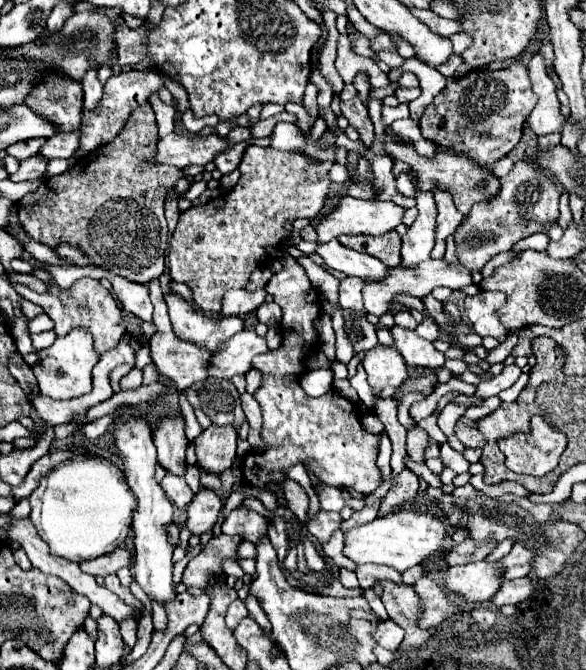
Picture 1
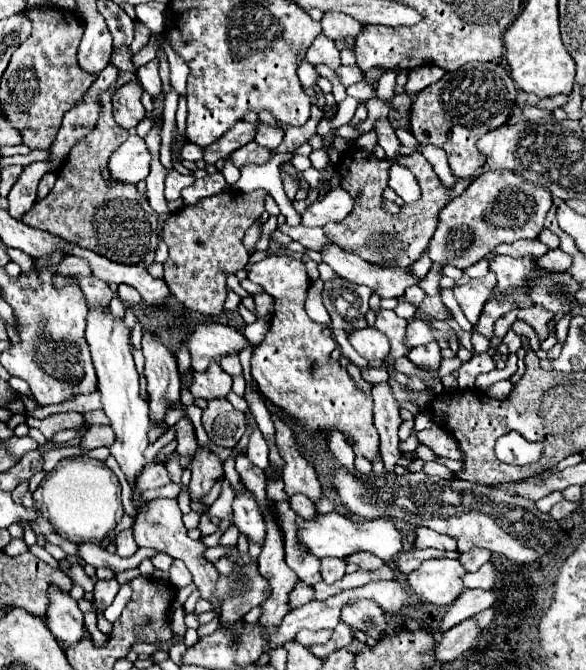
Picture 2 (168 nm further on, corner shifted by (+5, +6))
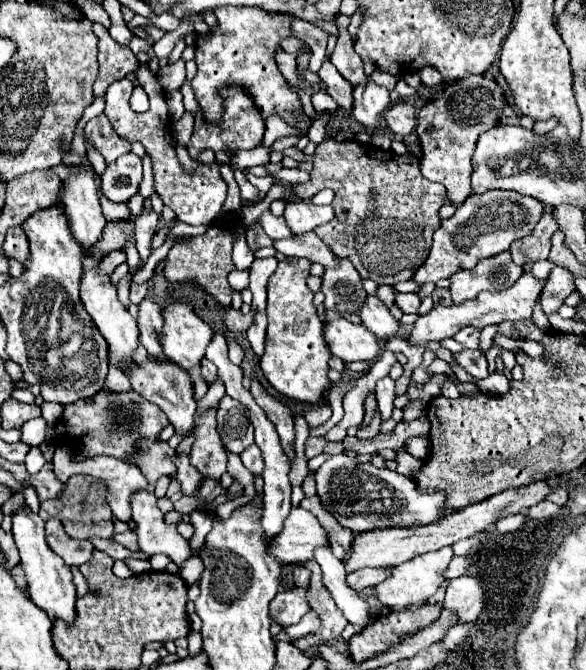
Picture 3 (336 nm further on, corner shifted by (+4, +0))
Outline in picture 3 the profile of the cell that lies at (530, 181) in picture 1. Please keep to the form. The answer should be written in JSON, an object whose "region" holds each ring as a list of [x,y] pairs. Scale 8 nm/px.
{"region":[[[492,190],[478,196],[468,196],[468,200],[456,208],[456,214],[442,222],[442,226],[434,232],[434,242],[426,262],[412,276],[414,282],[438,282],[440,278],[450,278],[456,270],[472,268],[480,258],[488,258],[492,254],[500,254],[510,248],[510,244],[518,238],[528,236],[542,216],[542,204],[534,198],[508,192],[508,190]]]}

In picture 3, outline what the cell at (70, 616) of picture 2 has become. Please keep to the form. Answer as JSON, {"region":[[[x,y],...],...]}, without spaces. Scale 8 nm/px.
{"region":[[[28,506],[12,510],[12,536],[20,552],[20,566],[26,574],[28,594],[36,606],[46,610],[50,618],[64,618],[64,622],[74,622],[76,618],[76,586],[72,582],[72,572],[64,566],[62,558],[56,558],[44,540],[44,520],[32,512]]]}

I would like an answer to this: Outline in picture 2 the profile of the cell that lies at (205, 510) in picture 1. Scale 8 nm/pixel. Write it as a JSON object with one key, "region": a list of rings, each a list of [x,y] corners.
{"region":[[[199,448],[189,468],[191,468],[191,484],[189,484],[191,502],[201,502],[201,498],[209,494],[215,480],[223,474],[223,462],[207,448]]]}

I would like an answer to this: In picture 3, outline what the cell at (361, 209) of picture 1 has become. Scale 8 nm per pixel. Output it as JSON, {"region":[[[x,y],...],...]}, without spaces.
{"region":[[[292,200],[292,202],[286,202],[286,208],[284,208],[284,220],[292,234],[314,230],[320,224],[328,224],[332,218],[334,218],[332,206],[314,206],[312,202]]]}

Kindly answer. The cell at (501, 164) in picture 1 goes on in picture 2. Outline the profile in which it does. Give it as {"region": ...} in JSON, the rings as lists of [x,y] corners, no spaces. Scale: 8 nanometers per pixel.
{"region":[[[351,148],[347,154],[343,154],[343,158],[335,170],[341,174],[341,188],[345,188],[357,200],[359,208],[355,208],[355,212],[351,212],[351,216],[347,216],[347,220],[343,220],[339,224],[327,224],[323,228],[333,244],[341,246],[347,252],[361,256],[363,260],[375,262],[379,266],[383,266],[383,264],[411,266],[413,262],[419,260],[421,252],[427,248],[427,244],[435,232],[439,212],[453,198],[461,196],[467,190],[467,186],[475,180],[475,176],[467,178],[467,180],[459,178],[453,188],[445,188],[441,184],[441,180],[437,178],[437,174],[433,172],[431,164],[419,152],[403,156],[403,164],[407,164],[407,168],[411,168],[411,172],[415,172],[423,194],[421,194],[421,200],[417,200],[415,204],[405,204],[401,208],[401,214],[393,216],[381,208],[383,188],[387,186],[387,166],[389,166],[387,160],[379,160],[373,152],[365,152],[365,150],[357,150],[357,148]]]}

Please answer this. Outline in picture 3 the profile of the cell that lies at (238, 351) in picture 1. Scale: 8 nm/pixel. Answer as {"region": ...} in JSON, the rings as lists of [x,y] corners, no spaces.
{"region":[[[184,300],[168,304],[162,310],[162,318],[164,318],[164,326],[160,332],[160,344],[164,348],[166,358],[172,358],[172,362],[182,366],[184,370],[200,366],[200,360],[204,358],[204,350],[214,334],[212,328],[194,312],[194,306],[190,302],[184,302]]]}

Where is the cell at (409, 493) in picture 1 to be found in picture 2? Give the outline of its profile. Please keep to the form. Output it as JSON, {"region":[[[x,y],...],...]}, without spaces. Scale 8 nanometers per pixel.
{"region":[[[387,382],[373,386],[373,414],[375,414],[375,428],[381,436],[383,464],[385,464],[385,470],[393,474],[401,458],[399,438],[397,438],[401,416],[399,416],[399,406],[395,404],[395,398]]]}

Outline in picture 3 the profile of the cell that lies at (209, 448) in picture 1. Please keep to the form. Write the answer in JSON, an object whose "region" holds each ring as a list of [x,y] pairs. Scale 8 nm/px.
{"region":[[[224,396],[218,404],[218,434],[224,446],[236,454],[242,454],[250,444],[254,444],[254,426],[250,422],[250,412],[244,404],[230,396]]]}

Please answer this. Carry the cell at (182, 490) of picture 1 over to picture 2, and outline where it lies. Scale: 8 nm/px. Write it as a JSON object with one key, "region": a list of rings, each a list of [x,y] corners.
{"region":[[[147,464],[147,468],[143,468],[143,476],[139,476],[139,488],[143,490],[151,490],[151,488],[159,488],[171,484],[171,478],[167,476],[167,470],[163,464]]]}

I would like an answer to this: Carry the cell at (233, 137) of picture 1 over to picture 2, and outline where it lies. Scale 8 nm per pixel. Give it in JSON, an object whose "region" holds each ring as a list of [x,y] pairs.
{"region":[[[187,141],[181,150],[181,155],[186,160],[196,162],[203,157],[203,147]]]}

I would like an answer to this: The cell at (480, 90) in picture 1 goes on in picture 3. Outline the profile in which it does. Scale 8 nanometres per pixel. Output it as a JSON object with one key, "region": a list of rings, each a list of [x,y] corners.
{"region":[[[472,74],[462,78],[446,88],[446,92],[460,92],[454,98],[440,98],[426,104],[418,114],[416,134],[422,144],[422,160],[420,168],[424,178],[440,182],[446,188],[446,200],[454,206],[460,206],[472,192],[470,174],[472,174],[472,150],[476,146],[476,138],[498,124],[502,108],[506,104],[504,92],[500,84],[486,76]]]}

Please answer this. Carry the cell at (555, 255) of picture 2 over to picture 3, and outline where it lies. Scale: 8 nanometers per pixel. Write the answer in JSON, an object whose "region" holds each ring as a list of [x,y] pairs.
{"region":[[[524,272],[524,278],[520,278],[520,282],[516,282],[512,288],[504,290],[504,292],[480,292],[474,300],[468,300],[464,304],[458,306],[434,306],[426,316],[420,316],[414,322],[412,332],[408,334],[408,342],[410,344],[426,344],[432,340],[444,340],[444,338],[452,338],[458,330],[462,330],[464,326],[474,326],[478,330],[482,330],[488,324],[498,324],[504,320],[524,320],[524,318],[532,318],[532,306],[536,302],[536,298],[542,292],[542,282],[536,280],[530,272]]]}

